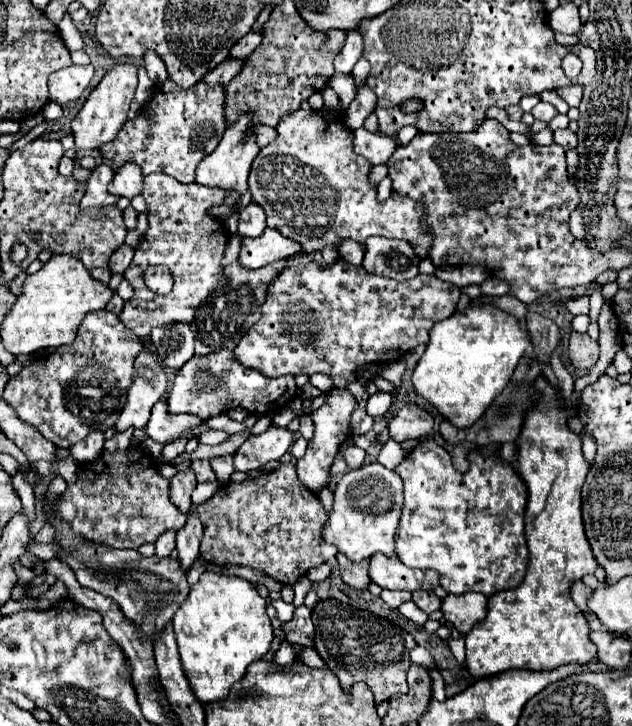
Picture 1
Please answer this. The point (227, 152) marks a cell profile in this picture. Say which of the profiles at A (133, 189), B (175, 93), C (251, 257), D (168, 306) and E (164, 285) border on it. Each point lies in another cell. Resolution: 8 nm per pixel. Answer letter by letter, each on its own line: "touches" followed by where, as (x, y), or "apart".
A: apart
B: touches (209, 153)
C: apart
D: touches (210, 186)
E: apart

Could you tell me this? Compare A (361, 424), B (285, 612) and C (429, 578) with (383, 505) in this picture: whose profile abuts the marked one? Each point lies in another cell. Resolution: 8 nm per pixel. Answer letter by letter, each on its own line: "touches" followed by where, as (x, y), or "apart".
A: apart
B: apart
C: touches (381, 553)

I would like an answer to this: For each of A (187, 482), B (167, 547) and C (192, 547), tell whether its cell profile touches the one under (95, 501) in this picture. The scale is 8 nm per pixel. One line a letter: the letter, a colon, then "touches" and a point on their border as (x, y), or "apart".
A: touches (172, 502)
B: touches (162, 532)
C: touches (184, 524)

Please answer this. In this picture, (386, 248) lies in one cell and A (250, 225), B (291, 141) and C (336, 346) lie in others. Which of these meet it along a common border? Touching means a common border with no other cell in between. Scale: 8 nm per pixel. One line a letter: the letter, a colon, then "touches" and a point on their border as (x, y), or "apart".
A: apart
B: touches (396, 239)
C: touches (387, 277)

